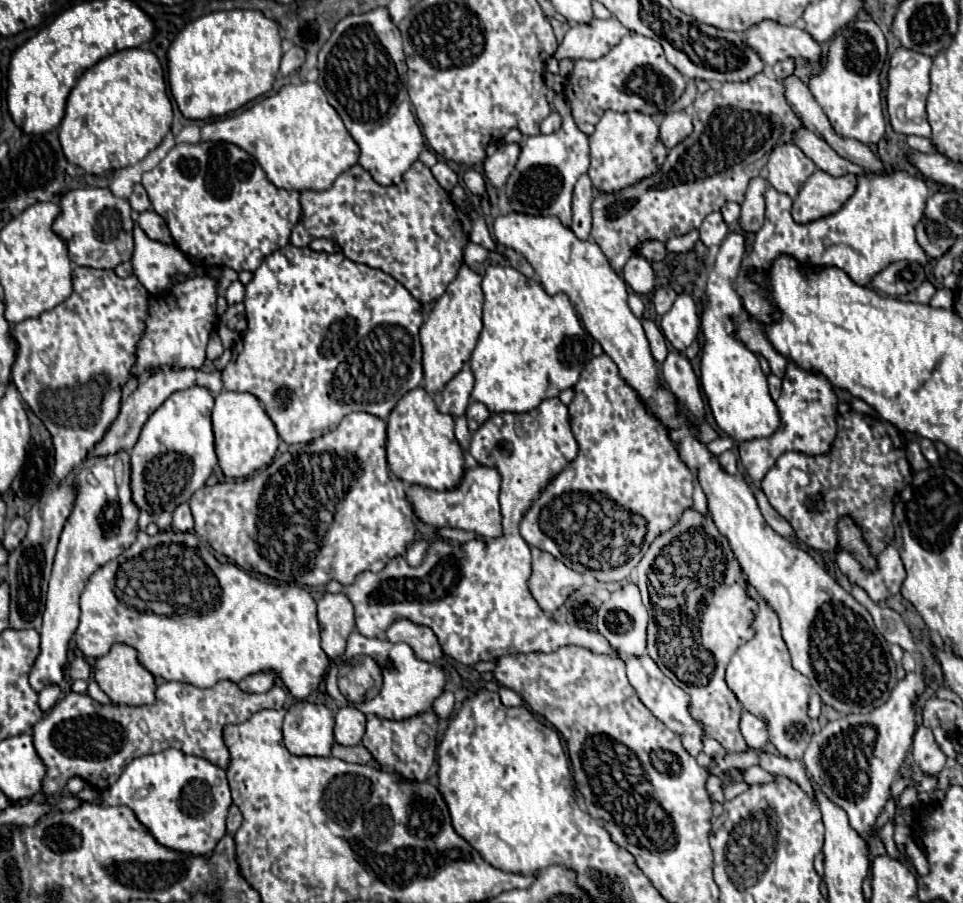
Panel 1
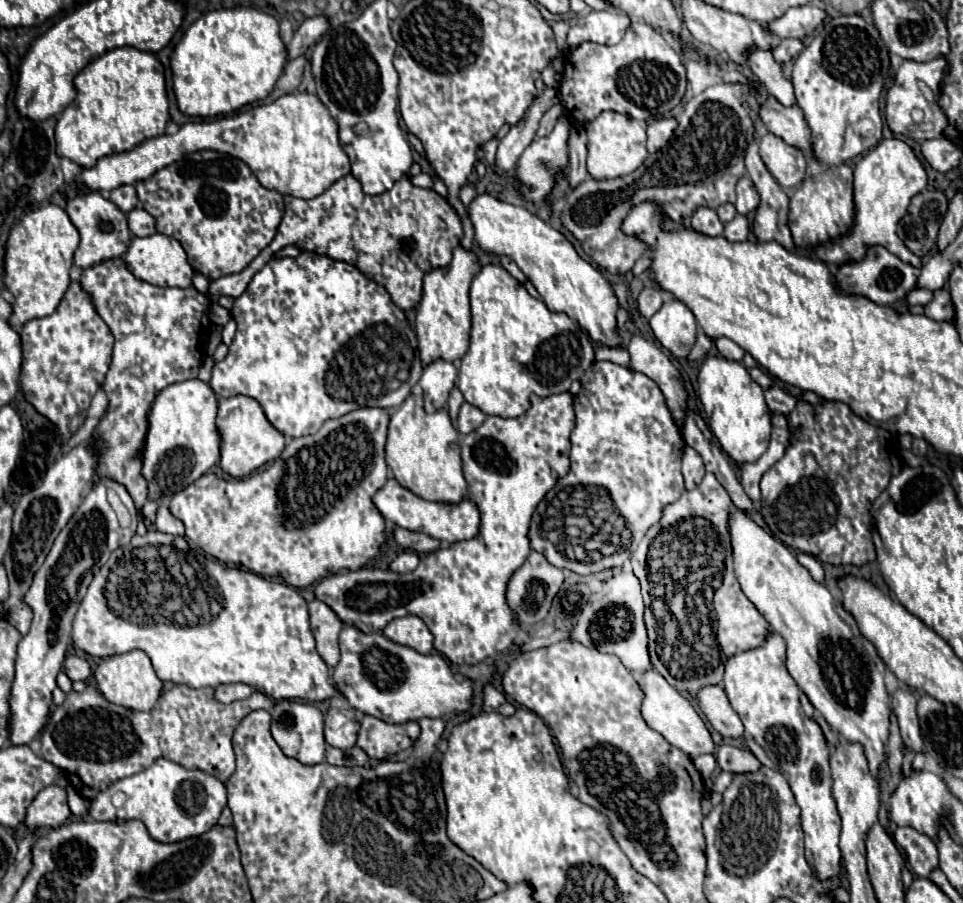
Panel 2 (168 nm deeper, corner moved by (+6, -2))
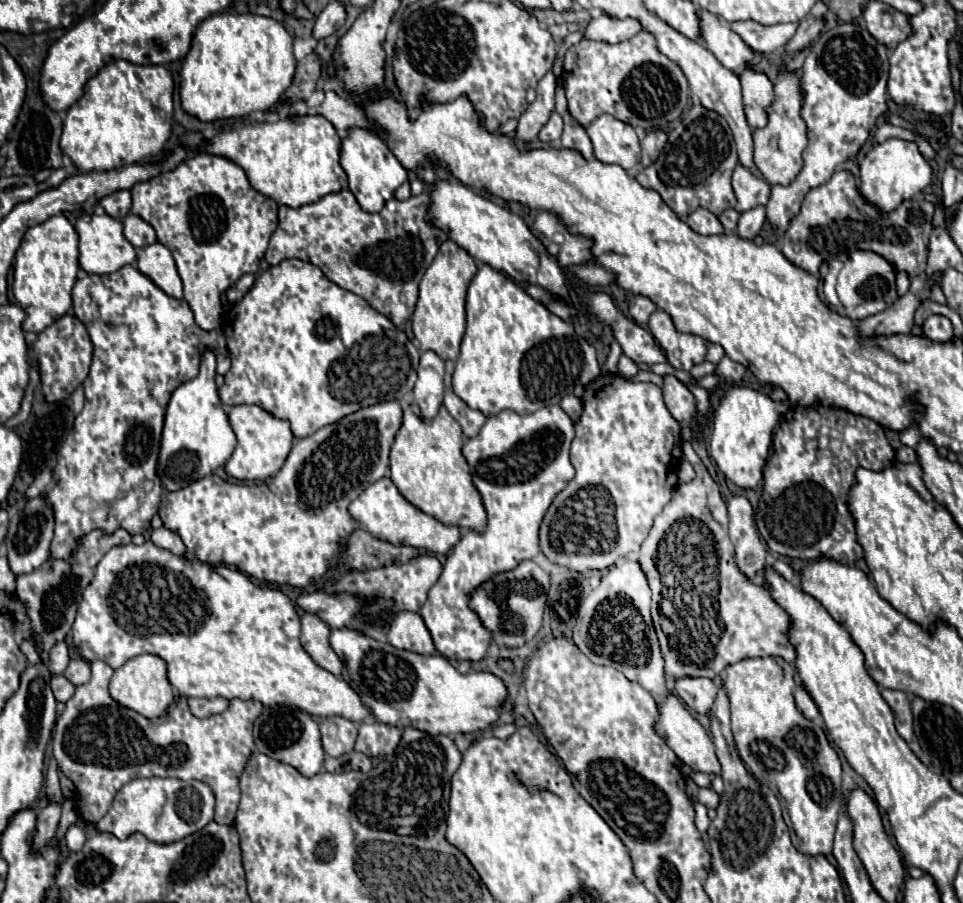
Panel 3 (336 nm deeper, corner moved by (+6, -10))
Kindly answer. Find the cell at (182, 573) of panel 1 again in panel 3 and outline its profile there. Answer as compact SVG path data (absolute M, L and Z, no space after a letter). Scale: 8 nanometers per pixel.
M144 542L142 546L136 544L128 544L128 546L116 546L112 550L108 550L104 554L104 558L98 562L96 566L96 576L92 580L92 584L86 588L84 598L78 606L78 614L72 626L72 636L74 636L74 646L78 648L78 652L82 654L84 660L92 662L92 660L104 660L108 666L112 666L114 670L120 668L122 664L126 664L130 658L134 658L136 654L154 654L160 656L166 662L166 672L168 672L168 680L170 684L182 694L182 696L194 696L194 698L242 698L242 700L260 700L264 706L280 706L280 704L290 704L290 706L298 706L300 710L312 714L312 716L342 716L348 718L352 722L360 722L366 716L370 716L370 710L360 702L360 696L350 688L350 684L342 678L332 676L330 672L326 672L324 668L320 668L310 654L302 648L300 644L300 616L296 610L296 604L282 594L276 588L260 588L256 584L250 582L248 576L244 576L238 570L230 570L226 566L210 566L204 564L200 560L190 560L186 556L176 556L170 550L158 548L154 542Z

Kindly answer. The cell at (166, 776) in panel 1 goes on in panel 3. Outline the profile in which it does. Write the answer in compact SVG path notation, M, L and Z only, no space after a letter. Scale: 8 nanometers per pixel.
M138 778L122 786L100 822L94 824L98 832L114 834L124 840L132 832L142 832L148 840L158 844L178 842L198 830L202 830L214 818L216 798L212 790L198 780L184 782L178 778Z

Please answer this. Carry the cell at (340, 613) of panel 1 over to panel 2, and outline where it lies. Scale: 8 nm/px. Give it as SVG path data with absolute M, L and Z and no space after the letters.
M312 600L308 604L310 626L316 638L316 652L328 666L336 666L340 660L338 650L338 634L342 630L342 620L320 600Z

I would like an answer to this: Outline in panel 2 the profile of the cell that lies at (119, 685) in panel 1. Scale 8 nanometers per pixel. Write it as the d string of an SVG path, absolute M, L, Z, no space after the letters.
M130 650L126 654L104 658L98 664L94 676L96 676L98 690L102 692L102 696L106 700L110 700L112 704L120 704L120 706L126 706L132 710L144 710L144 712L152 710L152 706L160 698L162 686L164 686L162 680L156 676L150 658L142 650Z

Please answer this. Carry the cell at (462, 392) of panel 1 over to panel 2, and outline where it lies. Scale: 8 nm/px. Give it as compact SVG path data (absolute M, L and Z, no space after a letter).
M434 360L424 366L424 374L420 378L420 386L424 390L424 410L436 412L446 406L448 394L456 382L456 368L446 360Z

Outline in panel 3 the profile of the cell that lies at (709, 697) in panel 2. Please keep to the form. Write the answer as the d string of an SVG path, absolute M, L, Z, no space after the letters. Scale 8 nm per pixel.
M680 678L680 682L674 682L678 696L684 700L684 704L698 712L708 714L712 710L712 704L718 694L718 686L708 678Z

